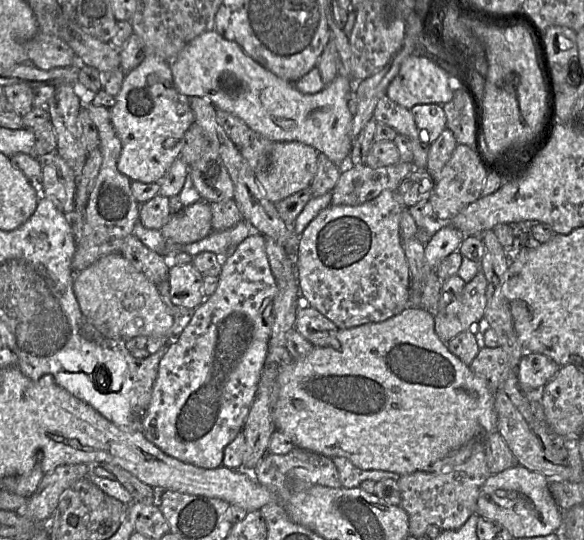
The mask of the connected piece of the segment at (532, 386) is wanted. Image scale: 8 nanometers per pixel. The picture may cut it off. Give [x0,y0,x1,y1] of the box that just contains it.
[517,353,560,392]

